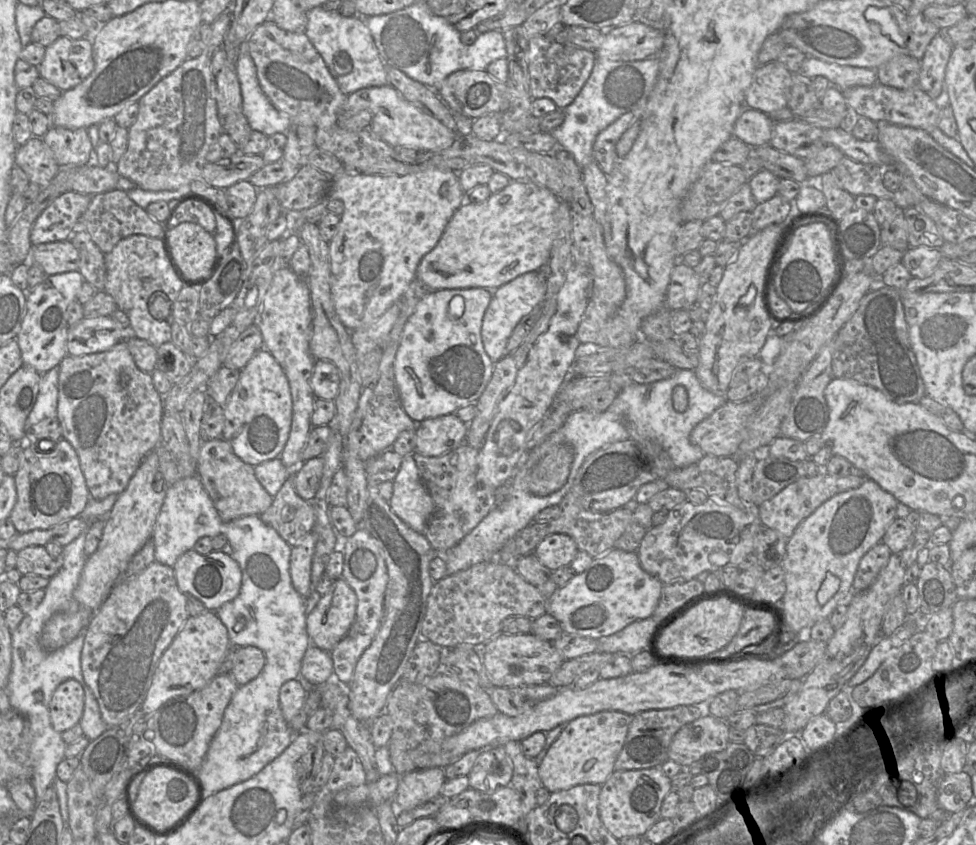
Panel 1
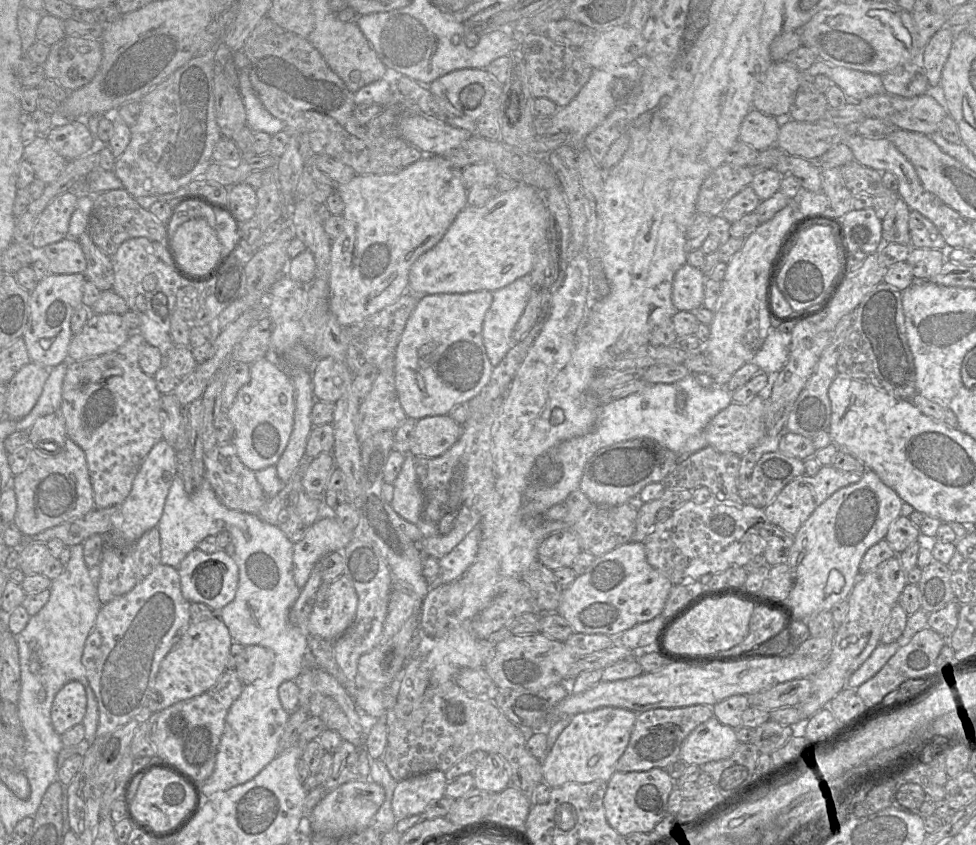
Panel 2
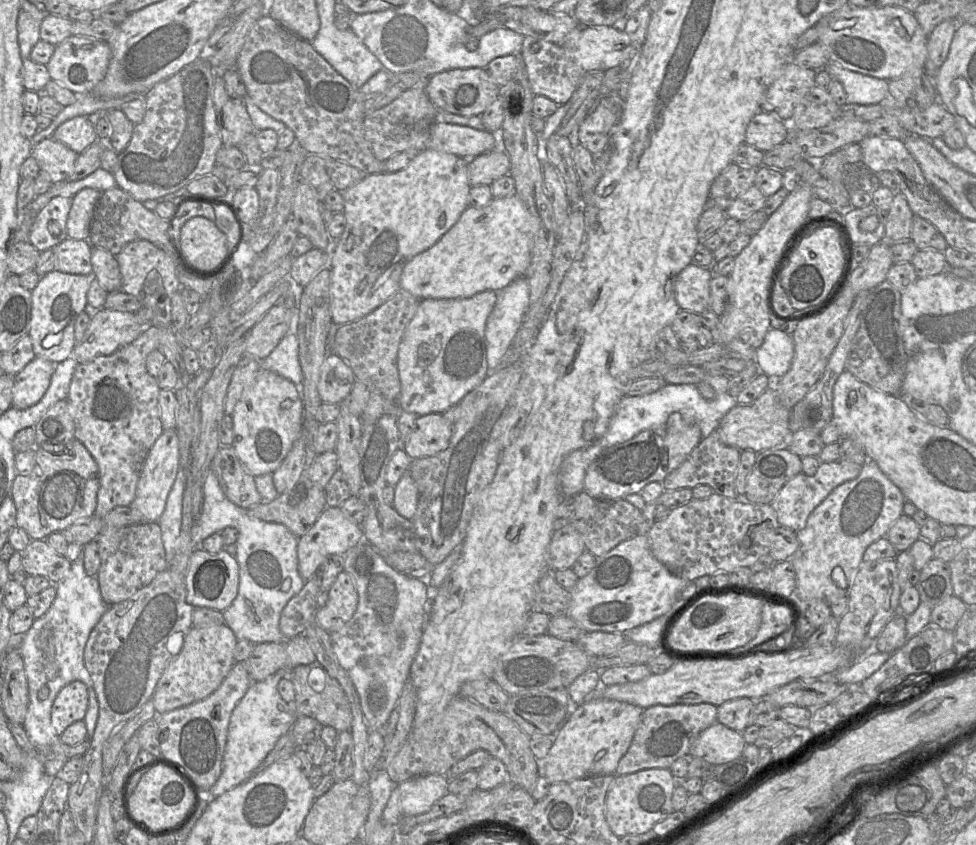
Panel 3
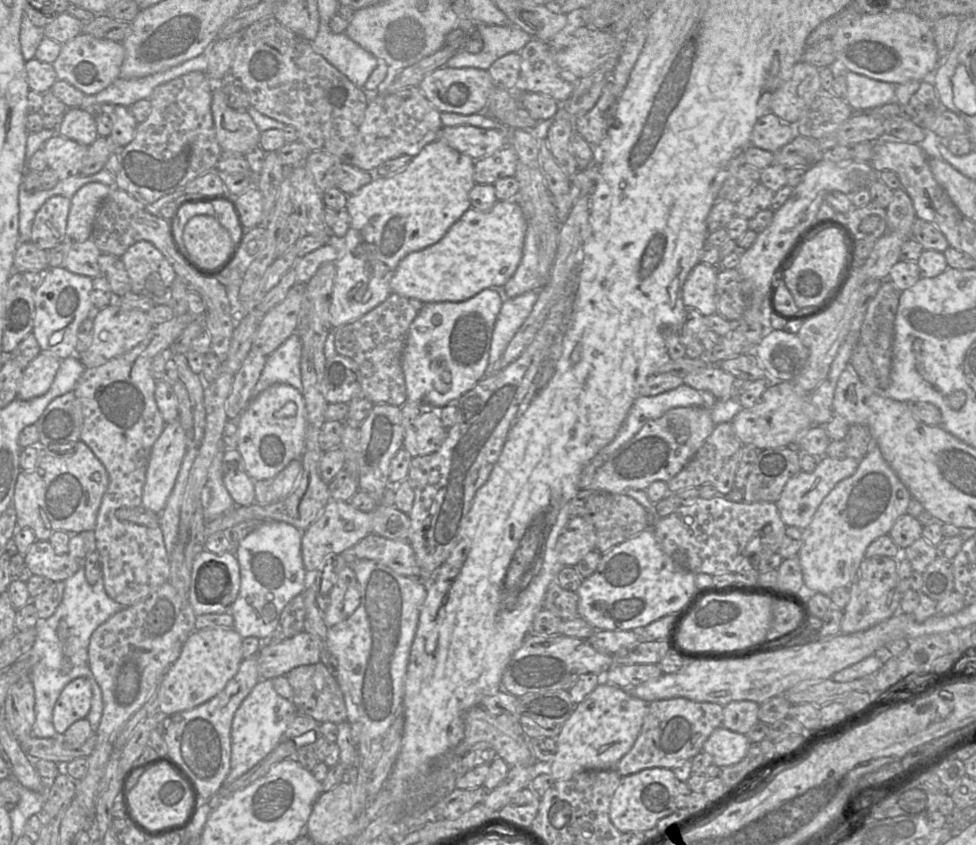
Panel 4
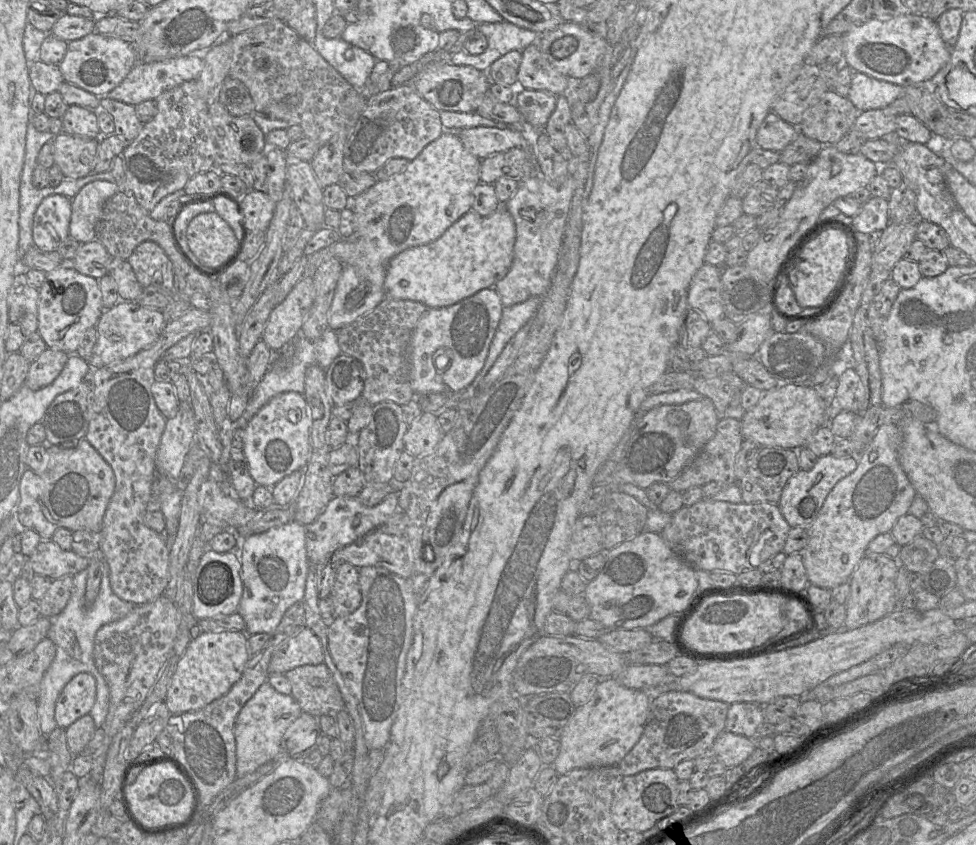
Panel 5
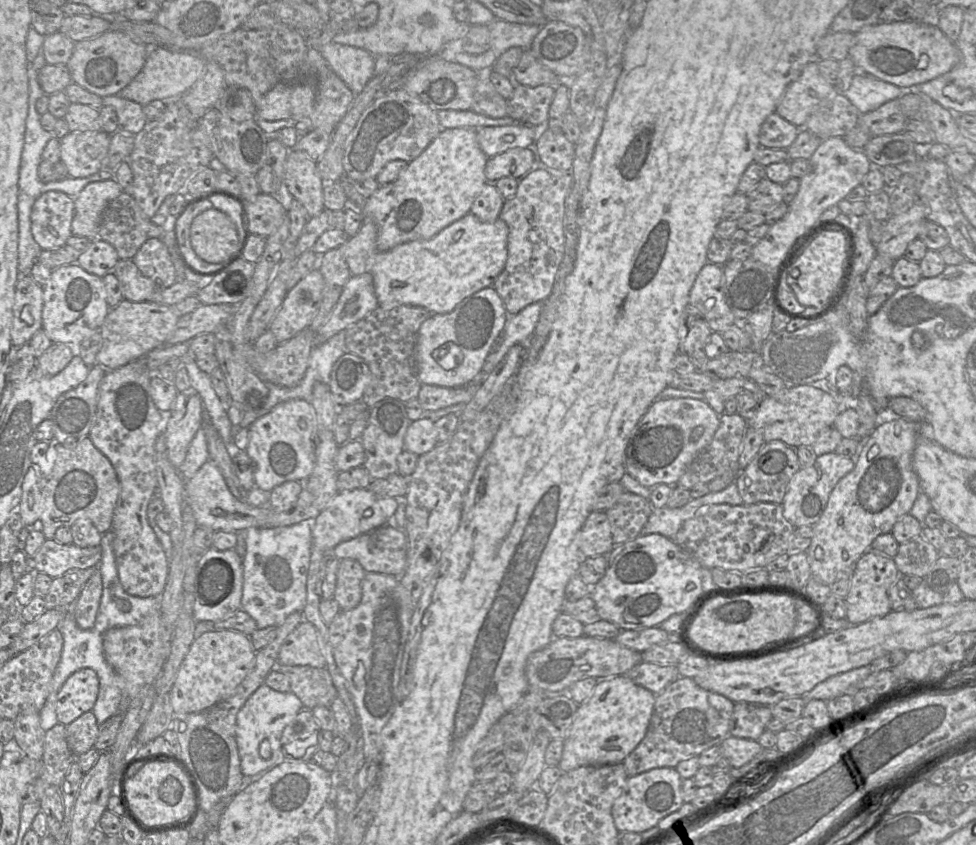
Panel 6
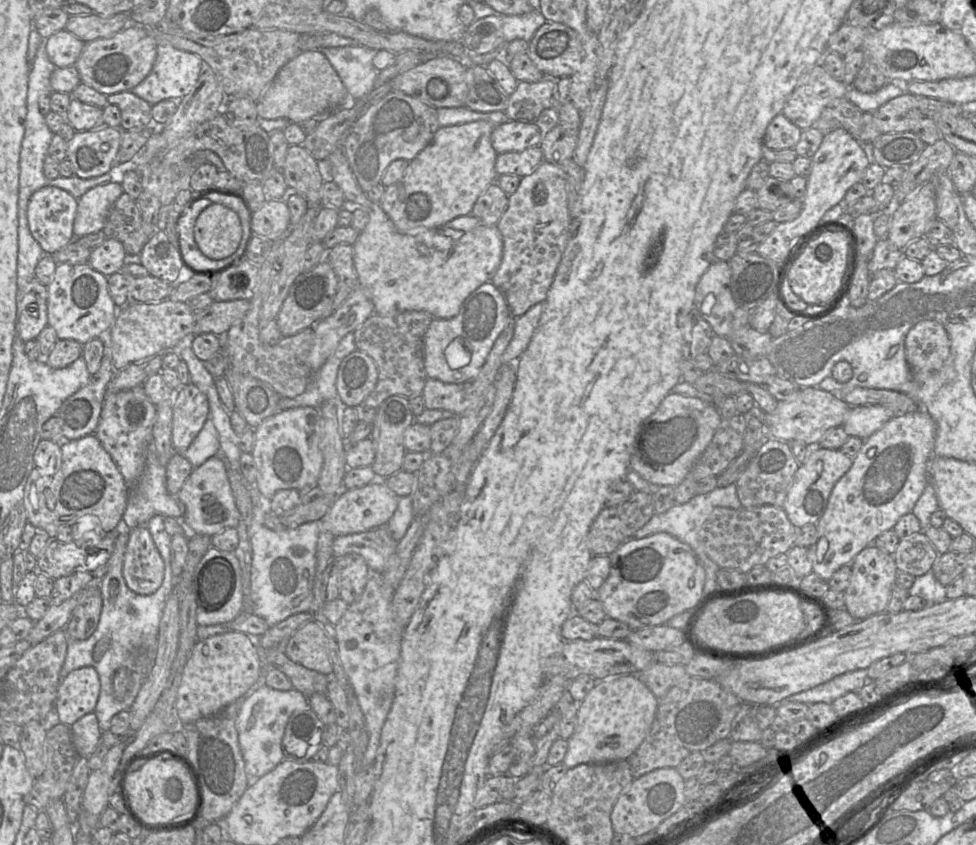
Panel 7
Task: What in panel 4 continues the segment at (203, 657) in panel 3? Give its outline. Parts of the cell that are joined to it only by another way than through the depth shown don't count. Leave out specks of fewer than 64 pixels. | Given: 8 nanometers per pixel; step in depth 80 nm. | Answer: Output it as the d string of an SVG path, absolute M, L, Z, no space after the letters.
M234 628L194 630L183 644L178 659L159 683L158 711L167 716L191 710L219 694L236 675L242 662L243 638Z

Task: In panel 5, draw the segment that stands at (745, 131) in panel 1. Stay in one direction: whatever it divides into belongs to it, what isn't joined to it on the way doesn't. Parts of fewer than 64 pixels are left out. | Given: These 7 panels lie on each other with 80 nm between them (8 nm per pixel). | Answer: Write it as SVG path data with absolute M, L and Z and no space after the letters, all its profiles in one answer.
M770 111L757 131L756 141L761 148L781 152L798 133L798 127L786 122L774 111Z

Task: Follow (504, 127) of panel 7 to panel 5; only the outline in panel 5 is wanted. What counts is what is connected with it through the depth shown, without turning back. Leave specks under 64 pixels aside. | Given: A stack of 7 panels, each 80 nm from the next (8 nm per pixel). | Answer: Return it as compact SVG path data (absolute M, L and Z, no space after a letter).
M478 126L455 133L465 148L481 160L513 147L529 149L523 134L517 130Z

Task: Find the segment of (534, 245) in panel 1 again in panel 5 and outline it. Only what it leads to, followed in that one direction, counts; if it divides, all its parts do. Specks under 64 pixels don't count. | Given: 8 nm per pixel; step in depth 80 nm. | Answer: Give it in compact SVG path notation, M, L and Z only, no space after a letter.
M504 205L487 216L470 209L438 239L405 249L390 259L385 297L421 302L431 309L448 307L482 289L494 288L511 268L515 238L515 222Z

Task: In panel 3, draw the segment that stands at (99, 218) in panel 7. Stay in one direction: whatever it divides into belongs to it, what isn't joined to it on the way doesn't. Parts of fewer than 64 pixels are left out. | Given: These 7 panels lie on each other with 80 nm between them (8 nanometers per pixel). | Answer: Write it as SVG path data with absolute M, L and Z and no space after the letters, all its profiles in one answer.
M83 188L72 198L67 219L68 237L89 240L90 225L94 209L102 192L94 188Z

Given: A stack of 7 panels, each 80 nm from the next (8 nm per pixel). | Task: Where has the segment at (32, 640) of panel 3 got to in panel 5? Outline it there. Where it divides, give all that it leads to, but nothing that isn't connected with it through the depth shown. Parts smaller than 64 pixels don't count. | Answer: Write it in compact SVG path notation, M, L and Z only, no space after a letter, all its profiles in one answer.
M100 554L97 556L101 559L102 579L100 590L94 603L88 605L85 601L87 572L82 570L73 576L73 588L70 599L64 610L52 619L51 627L47 633L47 637L55 644L56 655L44 674L37 696L37 712L39 716L40 730L43 736L48 736L56 727L58 727L55 720L55 705L57 699L64 686L79 673L90 673L96 680L96 700L90 711L96 729L103 725L108 714L110 693L105 678L95 665L95 635L102 626L124 618L139 605L121 600L115 595L110 585L110 569L108 563Z

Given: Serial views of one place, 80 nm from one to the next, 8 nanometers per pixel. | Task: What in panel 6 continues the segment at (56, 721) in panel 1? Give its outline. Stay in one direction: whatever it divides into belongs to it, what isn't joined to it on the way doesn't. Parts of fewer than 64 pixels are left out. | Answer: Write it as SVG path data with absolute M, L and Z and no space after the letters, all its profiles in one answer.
M83 668L65 681L57 694L56 714L60 724L68 726L82 714L92 711L99 694L96 672Z

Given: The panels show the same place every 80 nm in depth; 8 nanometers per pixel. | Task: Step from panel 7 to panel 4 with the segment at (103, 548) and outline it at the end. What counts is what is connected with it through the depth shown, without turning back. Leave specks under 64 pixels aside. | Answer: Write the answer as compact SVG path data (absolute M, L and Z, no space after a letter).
M37 540L24 554L24 562L33 575L59 582L73 576L83 561L78 561L69 554L58 555L48 540Z

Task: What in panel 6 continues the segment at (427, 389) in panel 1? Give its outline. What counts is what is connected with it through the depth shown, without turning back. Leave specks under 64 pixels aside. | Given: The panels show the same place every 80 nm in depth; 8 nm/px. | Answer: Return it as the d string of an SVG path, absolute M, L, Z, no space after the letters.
M494 287L483 288L446 314L432 314L418 332L416 362L422 385L461 387L475 380L501 337L508 313Z

